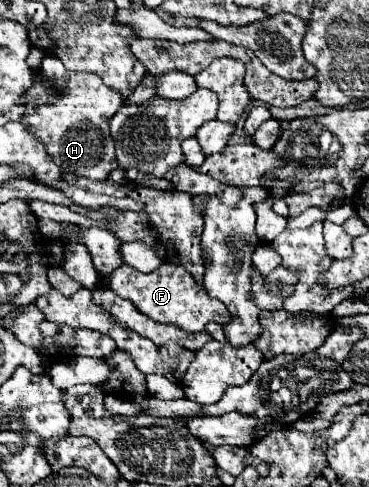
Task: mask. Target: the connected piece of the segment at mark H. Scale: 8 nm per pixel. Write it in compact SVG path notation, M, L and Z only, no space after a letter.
M44 56L42 72L48 76L50 86L56 90L56 102L38 104L28 102L22 122L28 124L38 138L46 144L52 160L70 174L84 176L88 180L106 180L108 174L118 166L114 156L114 142L108 134L110 118L120 110L124 98L116 90L104 86L102 78L92 72L70 72L56 56Z

